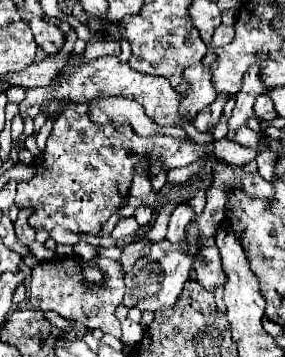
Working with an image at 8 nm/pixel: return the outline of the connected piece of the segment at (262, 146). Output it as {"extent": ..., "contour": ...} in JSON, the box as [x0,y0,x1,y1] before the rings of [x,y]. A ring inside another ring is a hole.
{"extent":[16,104,268,236],"contour":[[[70,104],[70,108],[66,108],[66,112],[62,112],[62,116],[56,118],[56,124],[52,128],[52,134],[48,136],[46,142],[46,152],[40,160],[40,164],[36,166],[36,176],[26,184],[20,182],[18,184],[18,196],[16,196],[16,204],[18,208],[34,208],[36,214],[30,218],[30,224],[40,230],[52,230],[56,226],[64,226],[76,234],[92,234],[96,236],[102,228],[102,224],[116,212],[122,208],[122,204],[128,198],[128,190],[132,184],[132,172],[134,166],[144,158],[150,156],[154,162],[162,160],[164,162],[164,170],[172,170],[172,168],[184,168],[190,162],[206,156],[206,154],[214,154],[216,158],[222,158],[230,164],[236,166],[244,166],[250,160],[254,160],[258,156],[260,150],[268,150],[268,138],[262,136],[258,148],[248,148],[248,146],[240,146],[232,140],[214,140],[210,144],[196,144],[194,140],[188,138],[172,138],[172,136],[150,136],[150,138],[142,138],[138,136],[130,126],[118,126],[118,124],[104,124],[98,126],[88,118],[86,112],[86,104]]]}

